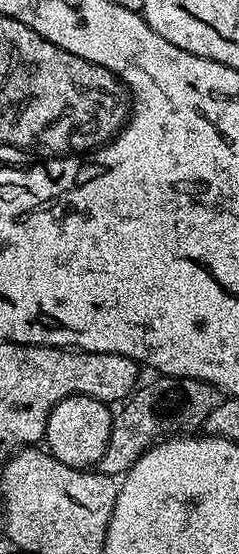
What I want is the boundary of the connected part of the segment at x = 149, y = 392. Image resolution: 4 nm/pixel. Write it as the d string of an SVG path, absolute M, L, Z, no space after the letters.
M164 376L154 379L150 386L142 385L134 390L114 413L109 443L96 465L100 473L124 476L133 467L137 457L158 440L170 436L189 436L200 431L207 416L211 416L211 412L215 412L215 408L219 408L223 401L222 390L203 380Z

